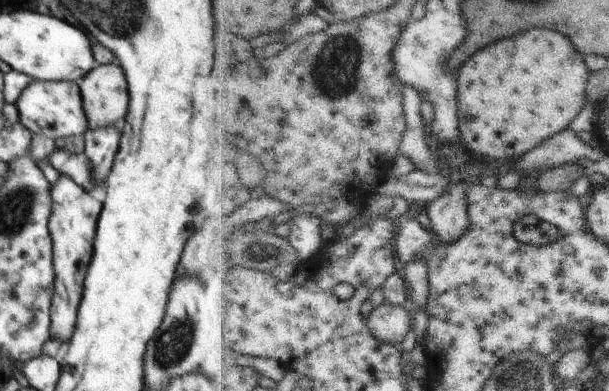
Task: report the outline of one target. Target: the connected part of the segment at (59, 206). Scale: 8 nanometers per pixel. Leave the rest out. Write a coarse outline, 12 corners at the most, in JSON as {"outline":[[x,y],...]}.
{"outline":[[51,186],[50,338],[68,342],[103,203]]}

